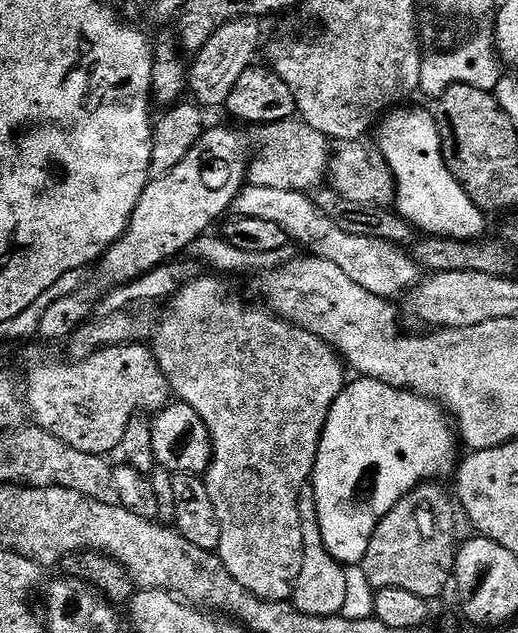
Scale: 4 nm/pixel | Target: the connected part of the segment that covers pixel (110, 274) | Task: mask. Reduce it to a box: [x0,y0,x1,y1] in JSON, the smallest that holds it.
[38,129,248,342]

